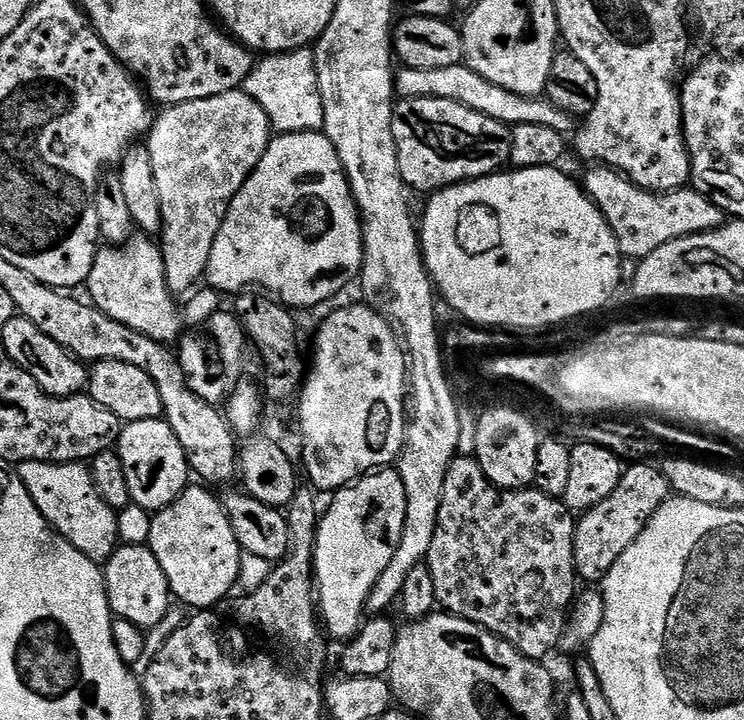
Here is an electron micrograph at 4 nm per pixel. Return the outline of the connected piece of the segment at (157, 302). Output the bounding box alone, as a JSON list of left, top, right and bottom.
[86,234,185,345]

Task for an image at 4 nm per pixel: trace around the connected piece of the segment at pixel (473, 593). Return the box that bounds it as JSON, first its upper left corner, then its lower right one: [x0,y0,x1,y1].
[426,455,578,661]

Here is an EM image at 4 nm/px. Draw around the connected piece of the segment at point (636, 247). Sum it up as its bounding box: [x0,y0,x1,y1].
[582,166,726,262]

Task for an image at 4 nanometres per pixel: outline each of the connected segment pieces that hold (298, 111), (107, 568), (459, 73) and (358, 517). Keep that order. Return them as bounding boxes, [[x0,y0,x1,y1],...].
[[242,47,324,133],[102,543,170,630],[394,63,578,134],[314,466,406,642]]

